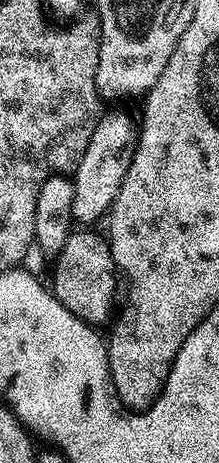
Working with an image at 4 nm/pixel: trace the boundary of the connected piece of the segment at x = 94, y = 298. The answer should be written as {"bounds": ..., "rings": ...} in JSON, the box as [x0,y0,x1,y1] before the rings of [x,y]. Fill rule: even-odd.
{"bounds":[50,230,118,326],"rings":[[[74,230],[66,238],[66,246],[55,253],[56,265],[52,268],[50,291],[78,318],[88,324],[100,326],[108,316],[112,295],[118,292],[118,273],[112,262],[112,251],[108,249],[107,239],[96,230]]]}

